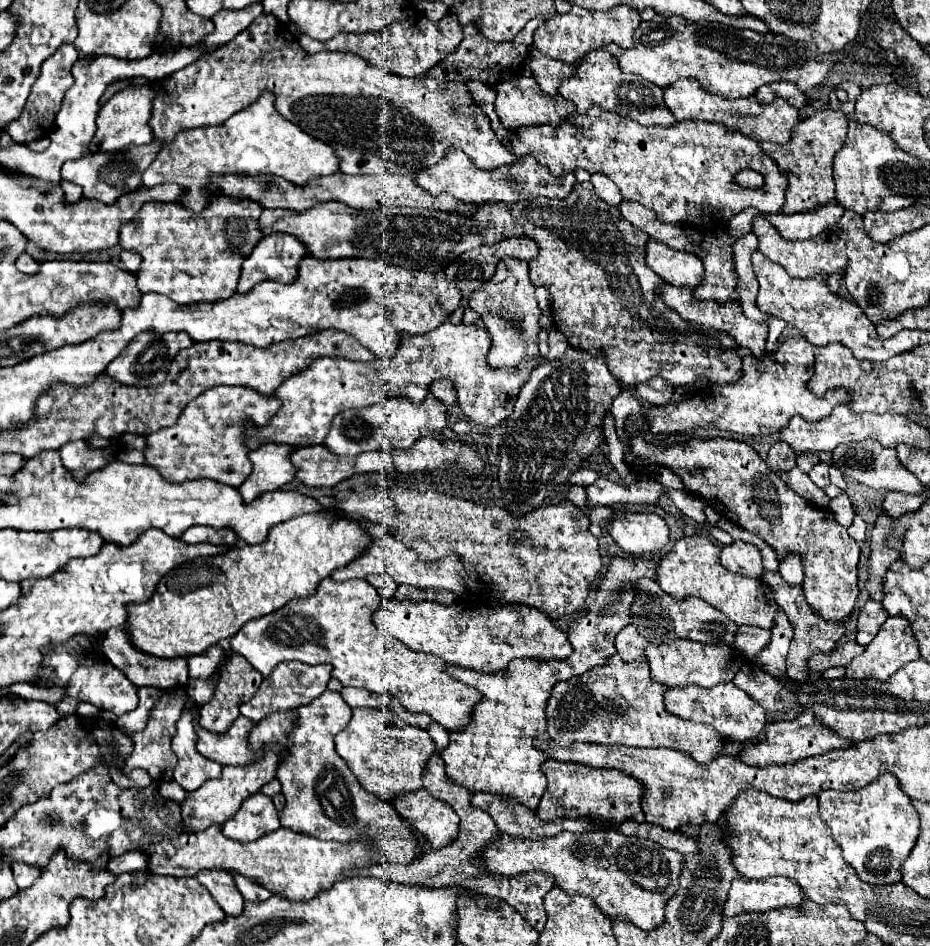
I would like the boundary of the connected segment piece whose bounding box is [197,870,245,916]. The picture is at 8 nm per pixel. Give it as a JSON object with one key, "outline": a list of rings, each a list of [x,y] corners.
{"outline":[[[205,870],[205,872],[197,874],[197,880],[211,892],[211,896],[215,898],[215,902],[221,904],[221,910],[225,914],[237,916],[243,910],[245,900],[241,896],[241,892],[237,890],[235,880],[227,872],[219,872],[219,870],[207,872]]]}

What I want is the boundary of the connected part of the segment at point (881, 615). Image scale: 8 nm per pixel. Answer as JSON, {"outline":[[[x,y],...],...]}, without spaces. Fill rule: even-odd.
{"outline":[[[867,600],[865,606],[859,612],[859,620],[857,620],[857,642],[867,646],[879,632],[881,624],[887,620],[887,614],[881,606],[881,602],[875,600]]]}

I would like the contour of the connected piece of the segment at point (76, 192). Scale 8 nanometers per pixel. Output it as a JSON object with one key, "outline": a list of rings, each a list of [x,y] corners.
{"outline":[[[61,180],[59,184],[61,184],[63,192],[65,192],[65,200],[67,202],[77,202],[77,198],[81,198],[81,192],[83,192],[81,186],[77,186],[73,182],[65,182],[65,180]]]}

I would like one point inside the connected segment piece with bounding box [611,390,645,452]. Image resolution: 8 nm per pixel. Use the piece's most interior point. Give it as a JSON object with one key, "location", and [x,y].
{"location":[625,404]}

